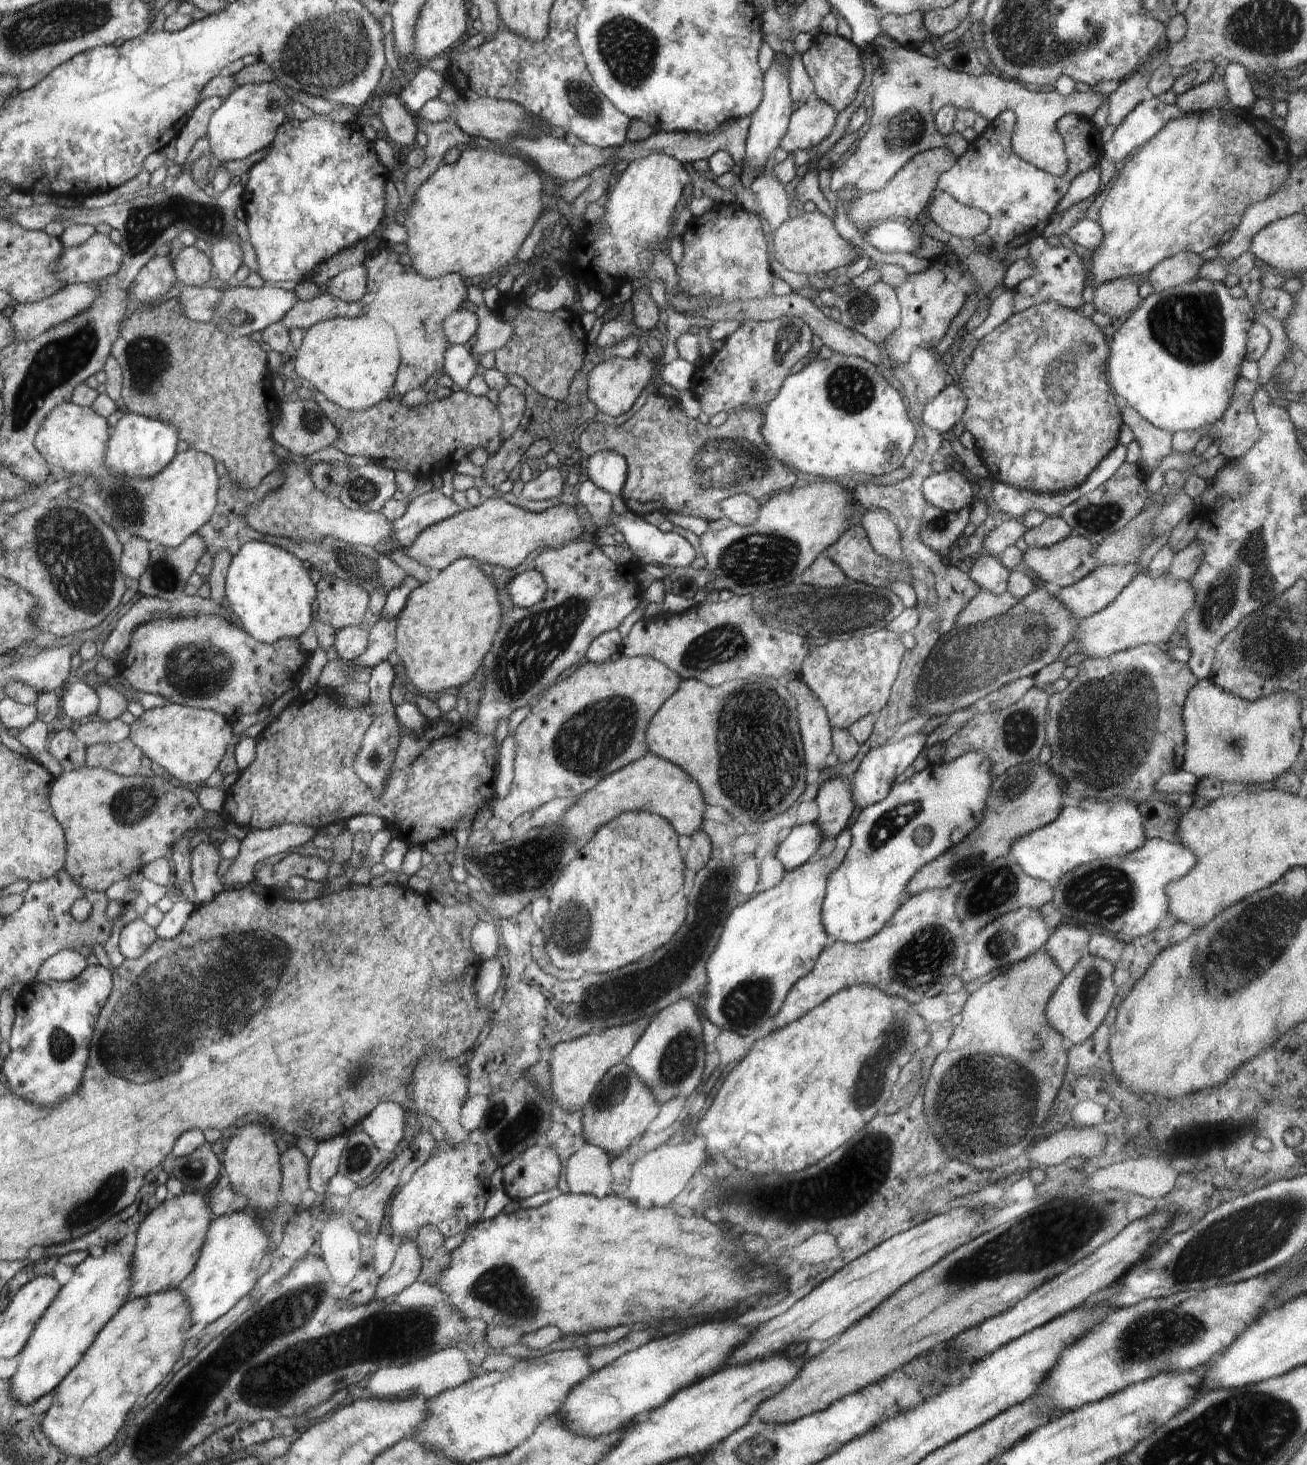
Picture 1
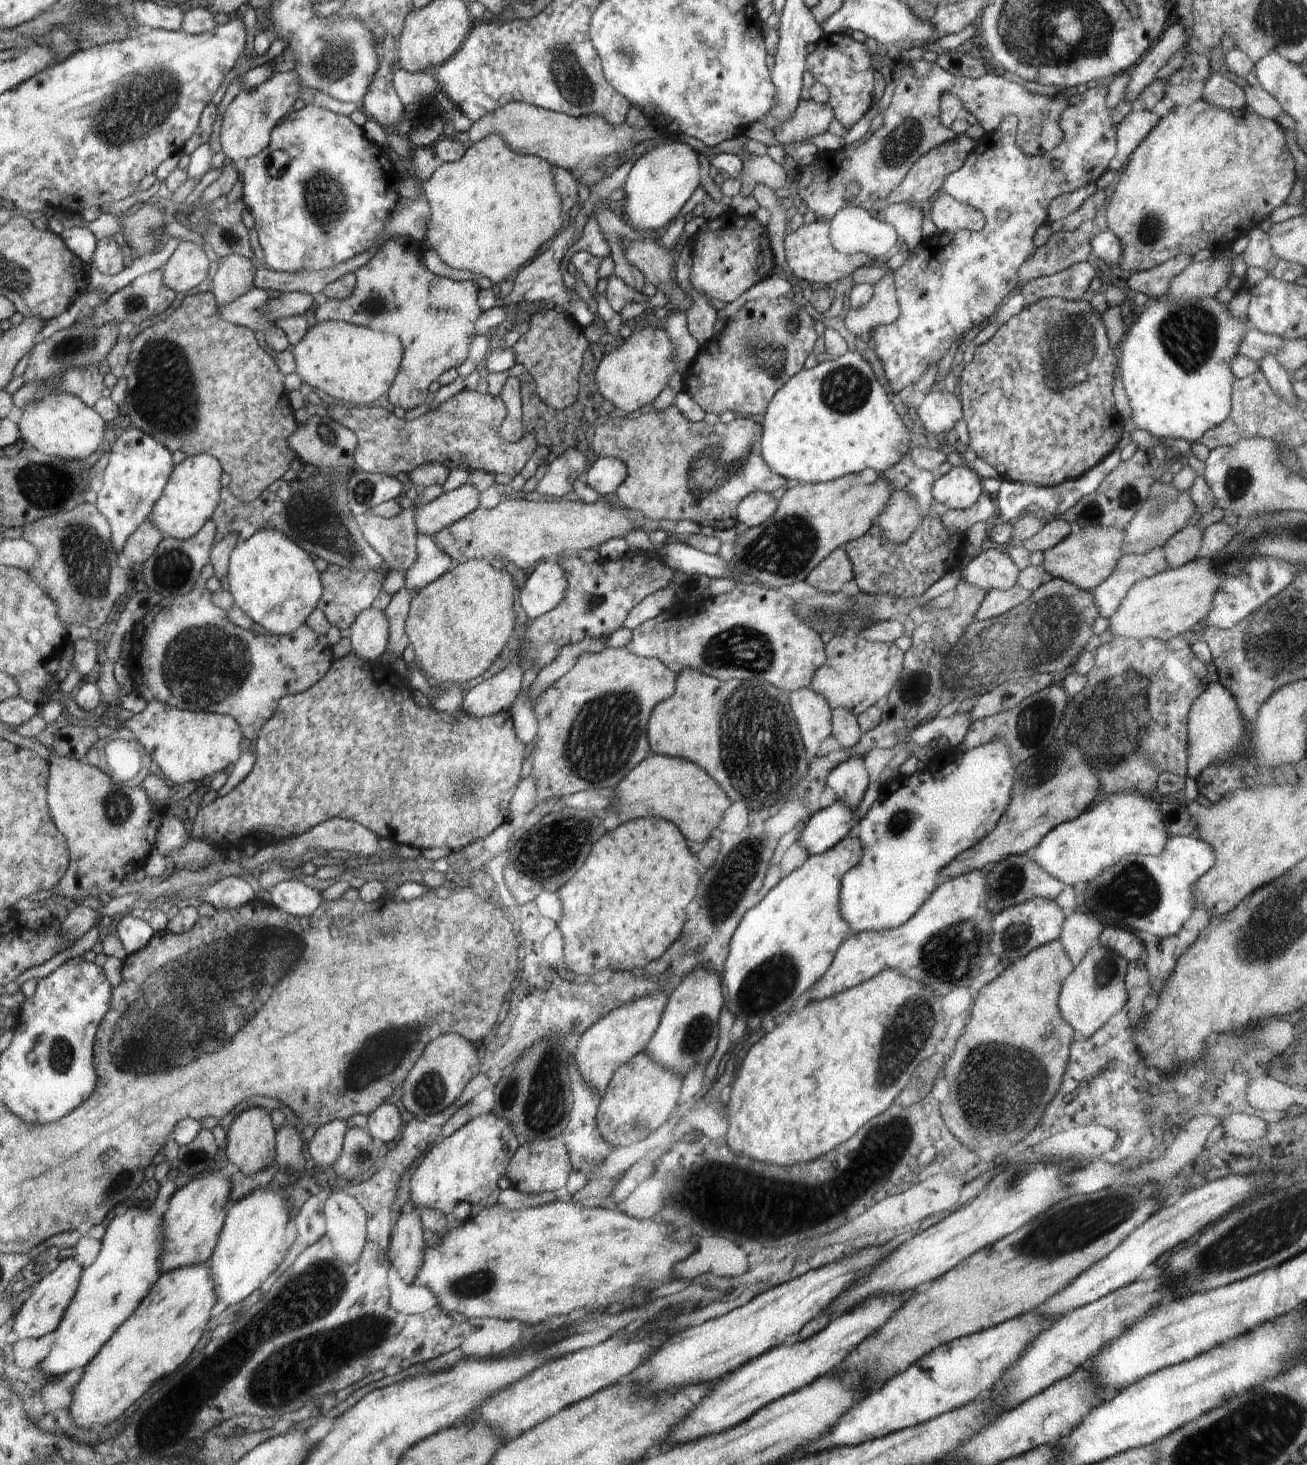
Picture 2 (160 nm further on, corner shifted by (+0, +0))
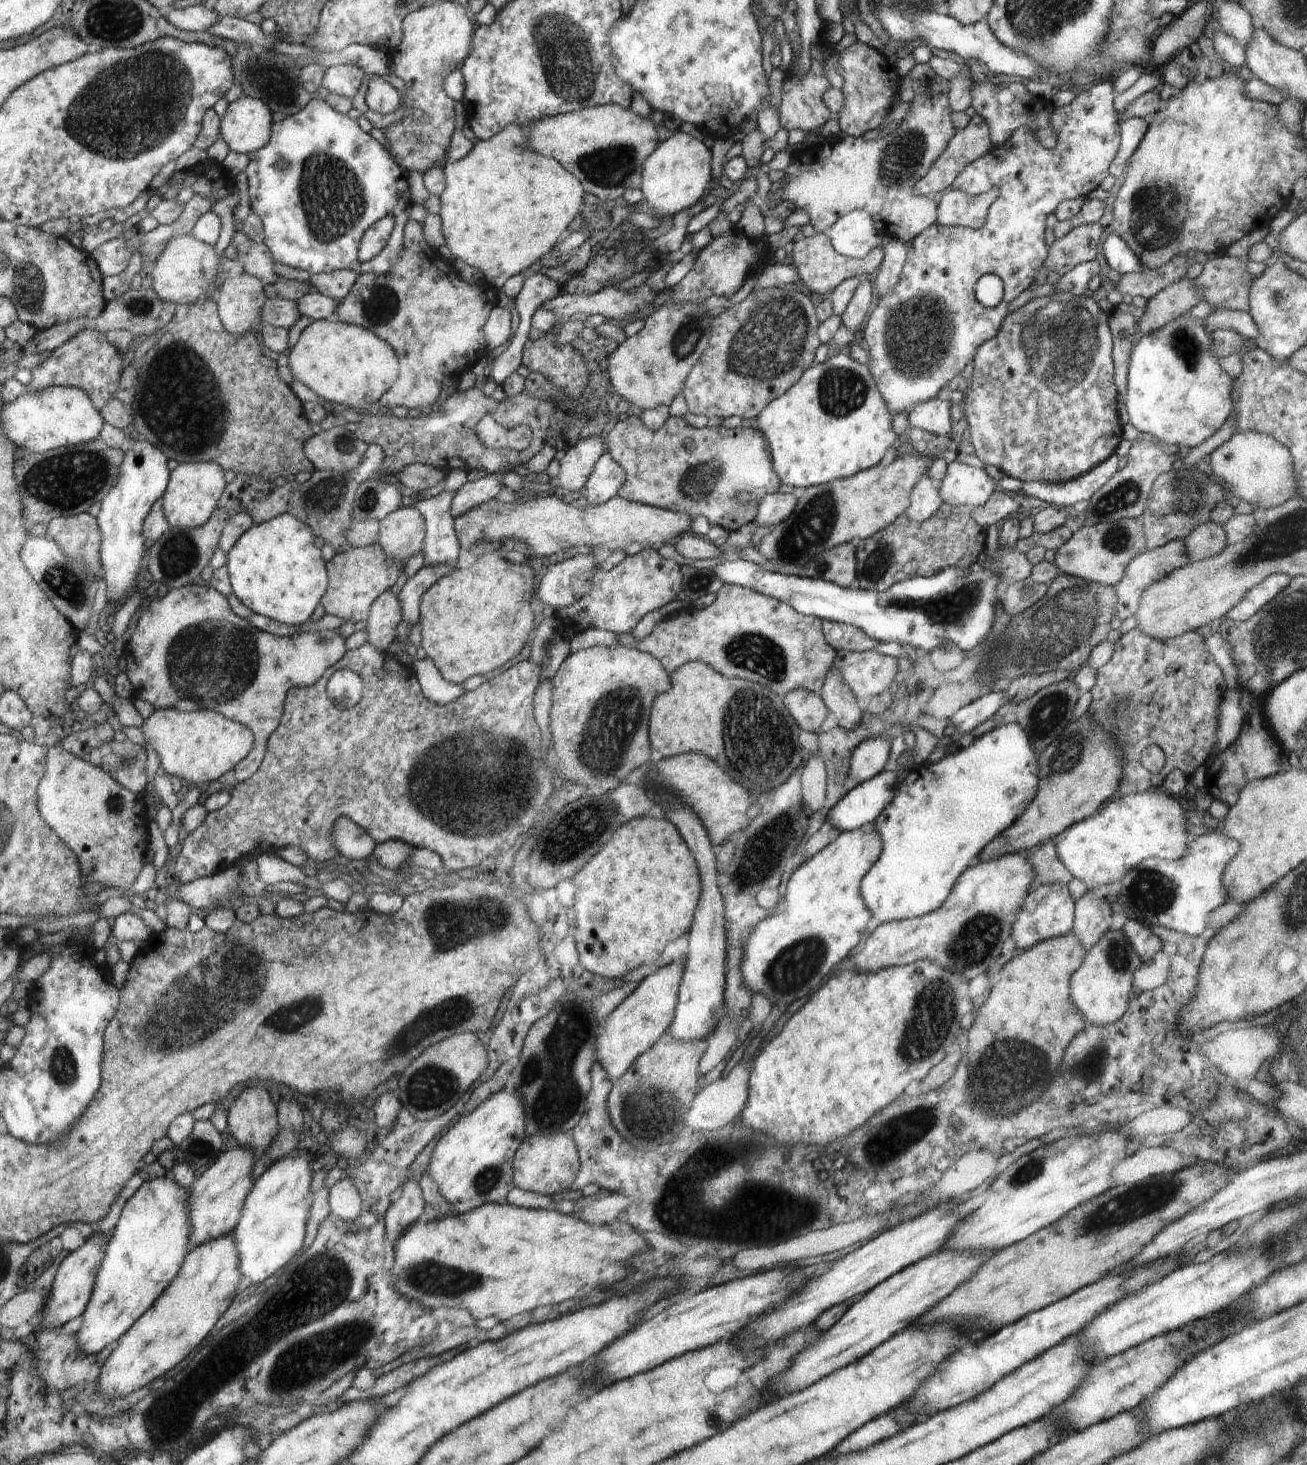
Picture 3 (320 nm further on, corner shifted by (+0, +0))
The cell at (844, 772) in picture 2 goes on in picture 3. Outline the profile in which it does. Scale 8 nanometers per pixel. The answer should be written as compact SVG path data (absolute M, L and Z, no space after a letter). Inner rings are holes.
M876 737L863 740L852 752L849 760L849 778L858 778L861 783L884 770L892 740Z

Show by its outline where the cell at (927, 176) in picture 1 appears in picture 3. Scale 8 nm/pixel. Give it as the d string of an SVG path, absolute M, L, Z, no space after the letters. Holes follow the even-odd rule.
M976 113L963 129L957 129L955 136L948 142L944 152L933 162L930 170L914 185L918 197L931 198L950 187L966 165L984 156L994 146L989 139L987 122Z

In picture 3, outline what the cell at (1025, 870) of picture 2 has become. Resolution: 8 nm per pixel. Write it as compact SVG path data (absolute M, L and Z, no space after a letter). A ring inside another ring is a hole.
M1065 831L1054 838L1045 840L1044 843L1032 847L1028 851L1029 861L1035 868L1033 888L1046 883L1061 882L1068 884L1073 879L1073 874L1066 868L1057 853L1057 840L1064 838Z

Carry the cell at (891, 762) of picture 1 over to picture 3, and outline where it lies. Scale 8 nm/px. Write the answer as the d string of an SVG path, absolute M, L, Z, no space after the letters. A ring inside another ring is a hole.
M992 690L968 706L961 708L952 716L950 731L969 732L994 716L995 712L1007 702L1007 694L1003 690Z

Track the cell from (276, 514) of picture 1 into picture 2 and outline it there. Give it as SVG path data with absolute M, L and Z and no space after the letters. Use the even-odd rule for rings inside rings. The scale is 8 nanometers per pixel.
M440 485L426 486L422 489L423 495L419 504L414 507L402 509L399 515L392 518L385 519L381 516L370 515L367 513L365 516L358 518L358 526L366 539L366 542L376 550L376 552L382 557L384 569L386 571L391 570L404 570L408 571L413 568L414 562L416 562L417 553L417 526L415 523L415 516L418 506L424 506L429 502L435 501L444 491Z

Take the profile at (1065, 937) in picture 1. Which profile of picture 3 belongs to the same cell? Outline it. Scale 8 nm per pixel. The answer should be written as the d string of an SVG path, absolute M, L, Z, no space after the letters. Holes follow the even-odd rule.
M1089 887L1088 891L1075 900L1072 930L1072 933L1082 941L1086 952L1108 931L1115 910L1108 898L1096 899L1090 889Z

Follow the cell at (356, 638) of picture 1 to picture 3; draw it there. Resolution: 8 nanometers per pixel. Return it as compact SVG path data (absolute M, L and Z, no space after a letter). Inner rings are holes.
M397 588L385 590L371 604L367 628L372 646L378 650L388 650L390 643L397 638L397 626L403 620L403 612Z

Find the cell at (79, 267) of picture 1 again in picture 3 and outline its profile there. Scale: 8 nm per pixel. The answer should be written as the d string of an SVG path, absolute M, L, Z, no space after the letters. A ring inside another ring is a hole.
M116 237L101 244L92 255L100 267L101 274L112 276L120 274L128 266L132 252L126 248L122 237Z

